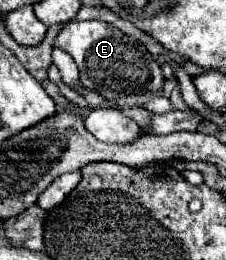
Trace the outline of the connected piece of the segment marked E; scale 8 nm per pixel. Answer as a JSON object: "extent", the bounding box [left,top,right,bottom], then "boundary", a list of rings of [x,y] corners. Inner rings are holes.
{"extent":[53,21,165,101],"boundary":[[[69,21],[61,27],[53,47],[69,53],[79,67],[81,83],[87,89],[101,93],[107,101],[119,101],[131,93],[159,91],[163,87],[165,79],[161,75],[161,67],[145,45],[105,21]]]}

